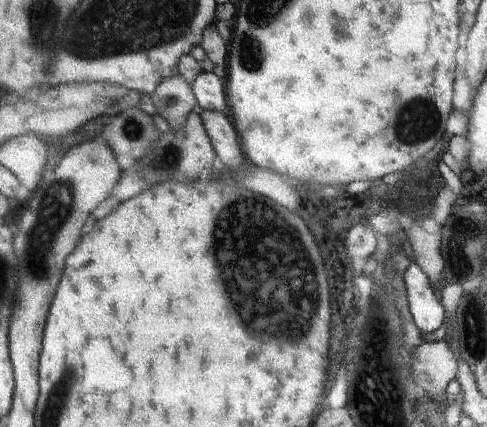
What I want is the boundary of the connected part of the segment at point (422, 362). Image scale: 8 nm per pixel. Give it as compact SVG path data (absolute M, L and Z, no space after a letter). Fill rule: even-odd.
M444 340L425 342L414 348L413 383L423 388L433 403L441 400L446 386L458 377L458 360Z

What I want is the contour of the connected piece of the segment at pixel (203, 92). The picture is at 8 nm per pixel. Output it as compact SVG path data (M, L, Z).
M204 71L193 84L199 105L204 111L230 113L227 80L214 72Z

